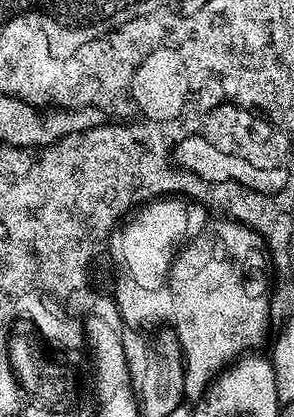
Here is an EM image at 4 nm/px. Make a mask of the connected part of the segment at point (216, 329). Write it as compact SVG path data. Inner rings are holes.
M219 218L216 224L209 225L193 240L179 249L168 274L168 286L173 298L173 331L179 338L179 349L183 352L183 391L188 397L202 397L224 368L238 360L248 349L258 349L255 347L266 338L267 327L271 324L273 264L263 239L251 228L230 218Z

